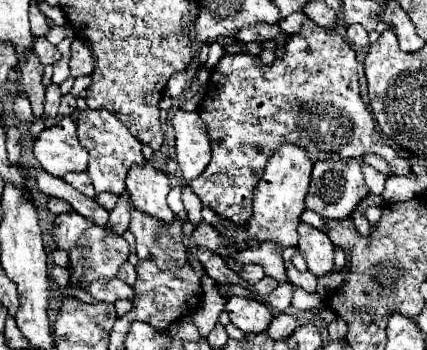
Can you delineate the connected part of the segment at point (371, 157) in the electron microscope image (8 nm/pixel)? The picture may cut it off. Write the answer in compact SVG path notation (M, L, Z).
M368 153L368 155L362 155L362 161L364 161L364 163L368 163L368 165L372 165L372 167L376 167L378 171L382 171L382 173L390 175L390 171L388 171L388 163L384 163L384 159L382 159L380 155Z

